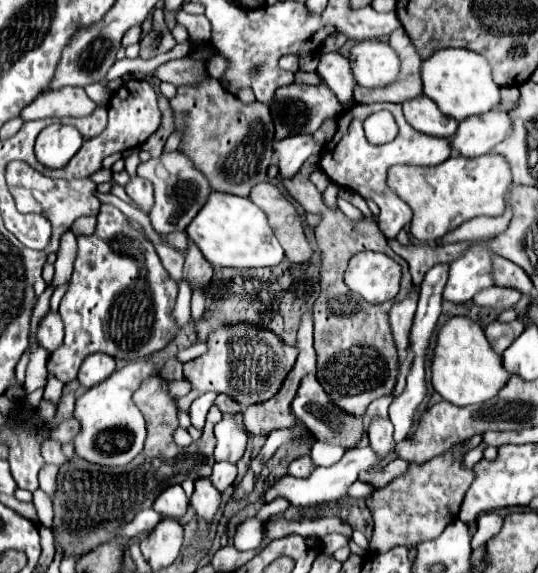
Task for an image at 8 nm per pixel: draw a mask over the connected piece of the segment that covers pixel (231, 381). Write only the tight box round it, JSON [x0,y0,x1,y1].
[177,324,297,412]

